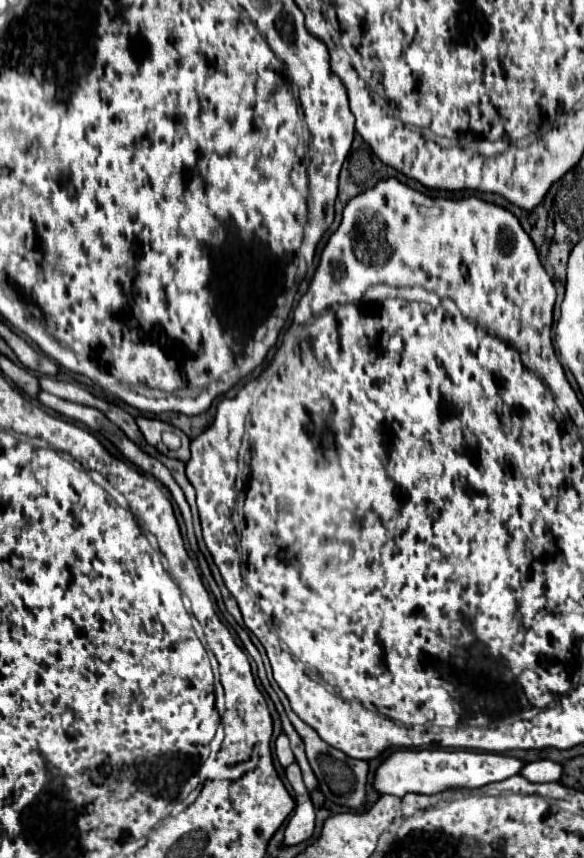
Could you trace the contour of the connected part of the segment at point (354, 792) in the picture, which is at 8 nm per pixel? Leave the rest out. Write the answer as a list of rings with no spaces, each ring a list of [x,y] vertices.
[[[283,697],[281,703],[285,707],[285,713],[287,713],[289,721],[293,723],[295,731],[301,735],[301,739],[305,743],[309,765],[311,765],[315,777],[319,779],[319,789],[323,791],[323,795],[337,805],[345,805],[345,807],[351,807],[351,809],[361,809],[363,801],[365,801],[367,763],[365,761],[355,761],[355,759],[347,757],[345,753],[339,753],[339,749],[331,749],[331,745],[327,745],[325,741],[319,741],[319,737],[315,737],[315,733],[311,733],[311,729],[307,729],[307,725],[303,725],[303,721],[299,717],[295,717],[295,713],[291,713],[287,697]]]

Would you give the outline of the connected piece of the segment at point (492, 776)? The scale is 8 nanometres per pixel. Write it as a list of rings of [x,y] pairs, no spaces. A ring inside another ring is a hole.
[[[401,749],[393,751],[375,771],[373,789],[379,795],[403,797],[407,793],[433,795],[451,787],[477,789],[495,781],[509,779],[523,769],[525,761],[499,755],[499,753],[479,753],[479,751],[443,751],[443,749]]]

